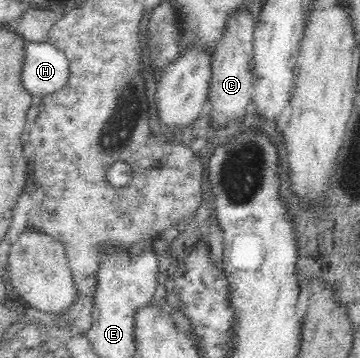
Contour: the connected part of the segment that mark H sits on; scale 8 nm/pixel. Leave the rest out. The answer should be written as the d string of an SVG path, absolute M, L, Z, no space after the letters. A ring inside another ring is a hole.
M27 42L22 83L33 96L59 92L69 82L71 69L65 53L45 42Z

